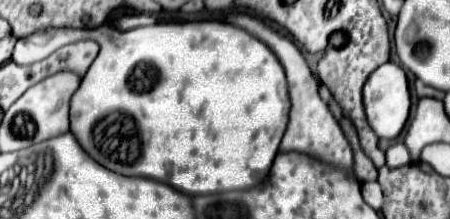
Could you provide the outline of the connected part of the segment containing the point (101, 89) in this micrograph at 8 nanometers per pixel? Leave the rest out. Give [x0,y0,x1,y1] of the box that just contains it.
[71,22,289,194]

